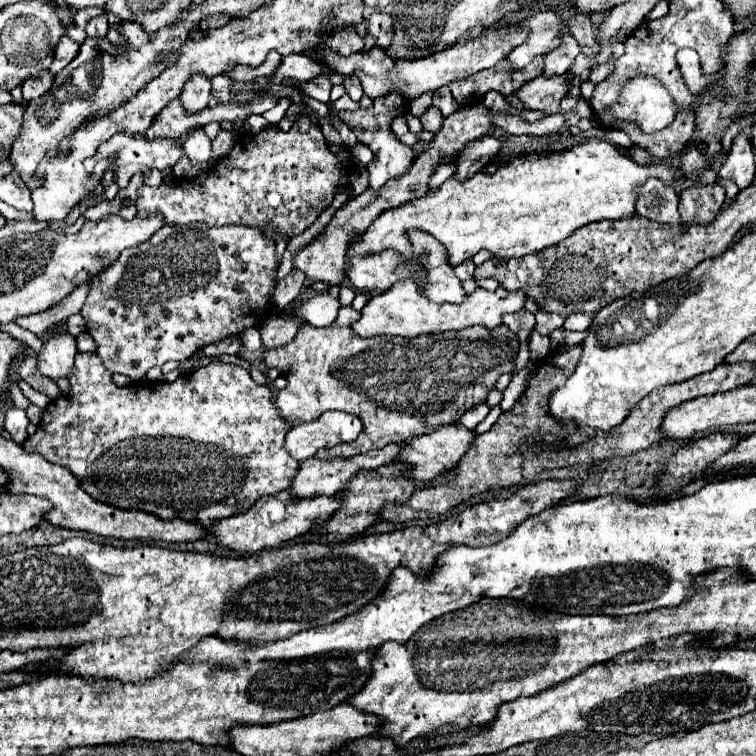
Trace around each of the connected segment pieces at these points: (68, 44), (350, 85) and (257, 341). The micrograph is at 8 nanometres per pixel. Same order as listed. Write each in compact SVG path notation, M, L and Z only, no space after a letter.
M63 35L63 37L59 39L59 45L55 45L51 71L53 71L53 73L59 73L63 67L67 67L67 65L75 59L75 55L79 53L79 47L81 47L81 43L73 41L69 35Z
M353 75L353 77L345 77L343 79L343 87L347 91L347 95L353 99L353 101L359 101L363 97L363 87L359 83L359 79Z
M257 327L247 329L247 331L241 335L241 341L243 341L243 345L245 345L247 349L251 349L251 351L255 351L255 349L263 349L263 345L261 345L261 337L259 337L259 329L257 329Z

